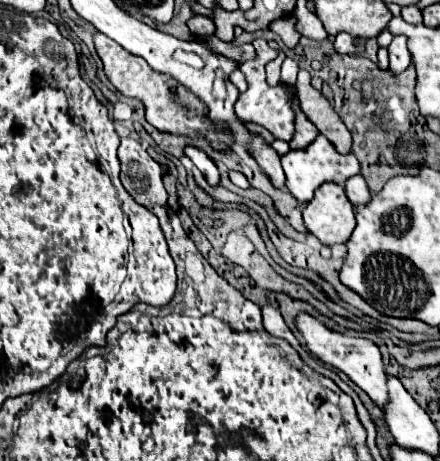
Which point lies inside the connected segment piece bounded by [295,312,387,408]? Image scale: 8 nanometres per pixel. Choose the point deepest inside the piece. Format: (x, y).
(352, 353)

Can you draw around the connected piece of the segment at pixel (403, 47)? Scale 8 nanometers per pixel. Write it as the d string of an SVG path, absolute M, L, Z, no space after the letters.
M395 36L393 38L393 42L389 44L389 60L391 60L389 68L395 74L403 72L411 64L411 54L407 48L407 36Z

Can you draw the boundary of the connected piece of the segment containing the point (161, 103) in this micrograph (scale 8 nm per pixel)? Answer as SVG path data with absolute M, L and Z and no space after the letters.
M97 32L95 34L95 48L99 58L103 60L105 66L105 74L111 80L111 84L125 96L131 98L139 98L145 104L147 110L147 120L149 124L153 124L157 130L163 132L173 132L173 134L195 134L195 132L203 132L205 138L211 142L213 148L217 150L225 150L231 148L234 141L225 134L219 134L219 128L213 126L207 120L207 108L203 106L203 102L197 100L197 96L193 96L191 92L187 92L187 88L183 84L179 84L177 80L171 80L169 76L163 76L159 72L153 72L143 58L127 52L125 48L121 48L117 42L113 42L111 38L107 38L105 34Z

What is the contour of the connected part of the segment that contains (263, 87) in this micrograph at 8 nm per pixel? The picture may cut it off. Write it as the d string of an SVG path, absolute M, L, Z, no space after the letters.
M263 38L255 40L253 44L255 44L257 58L239 64L239 70L245 74L249 88L247 88L247 90L239 96L239 100L235 102L235 114L237 114L243 122L249 122L249 120L251 120L251 122L257 122L257 124L261 124L263 128L271 130L275 138L281 138L281 140L287 140L287 142L289 142L291 136L293 136L293 132L295 132L295 128L293 128L295 114L293 114L293 110L291 110L291 98L294 93L292 91L296 91L295 82L297 72L299 72L299 66L297 66L297 62L293 62L291 58L285 58L281 69L281 83L279 83L279 86L273 88L273 86L269 86L269 84L265 82L265 64L267 64L269 60L273 60L273 58L277 56L277 52L275 52L273 48L269 48L267 40L263 40Z

